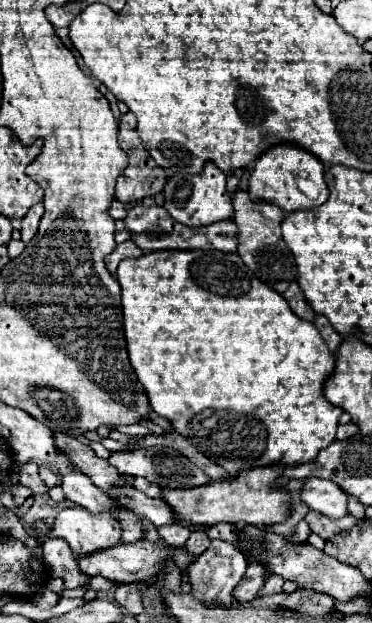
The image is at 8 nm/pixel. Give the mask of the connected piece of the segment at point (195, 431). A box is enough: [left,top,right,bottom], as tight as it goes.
[116,250,342,474]

